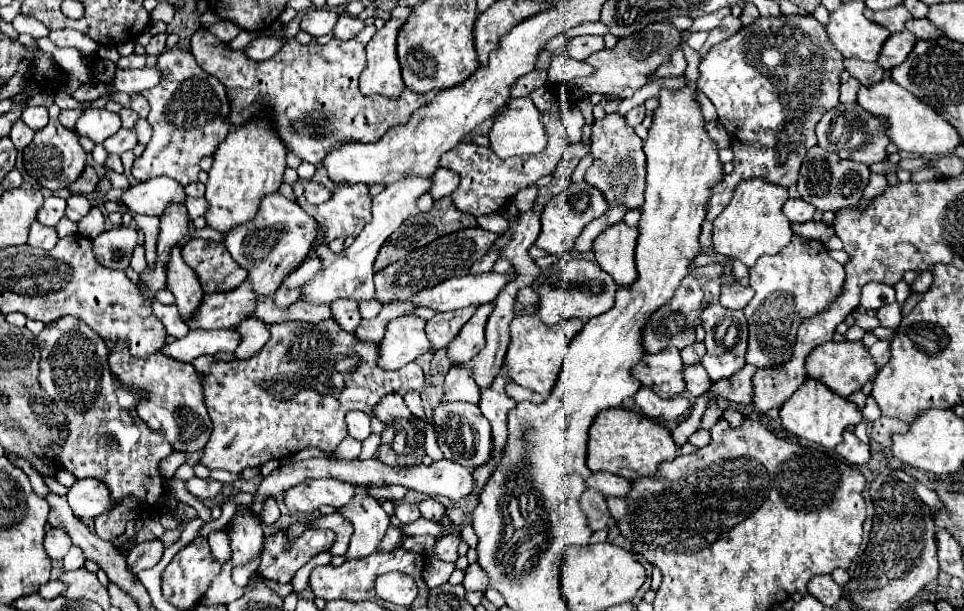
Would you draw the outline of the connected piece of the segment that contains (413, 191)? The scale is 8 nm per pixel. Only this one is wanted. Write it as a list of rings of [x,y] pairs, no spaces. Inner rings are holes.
[[[407,177],[401,179],[399,183],[389,185],[383,193],[379,193],[377,197],[373,197],[373,219],[371,223],[361,231],[361,235],[355,239],[355,243],[345,249],[343,253],[333,253],[328,245],[321,243],[324,234],[324,228],[317,223],[317,235],[315,241],[319,244],[316,248],[317,255],[321,255],[323,259],[323,271],[317,273],[315,279],[311,279],[309,283],[303,285],[303,301],[309,303],[333,303],[335,299],[343,297],[343,299],[355,299],[355,301],[371,301],[375,295],[373,289],[373,261],[381,249],[381,245],[385,243],[385,239],[397,231],[401,227],[401,223],[405,219],[409,219],[411,215],[417,215],[417,199],[429,191],[433,179],[419,179],[419,177]]]

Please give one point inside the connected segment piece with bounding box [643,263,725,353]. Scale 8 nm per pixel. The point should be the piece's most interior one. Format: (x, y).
(675, 324)

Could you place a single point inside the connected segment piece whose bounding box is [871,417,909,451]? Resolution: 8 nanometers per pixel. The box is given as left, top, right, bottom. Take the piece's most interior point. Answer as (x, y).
(886, 426)

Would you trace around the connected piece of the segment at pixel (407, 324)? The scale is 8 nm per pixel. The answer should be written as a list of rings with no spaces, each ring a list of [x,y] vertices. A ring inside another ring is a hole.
[[[415,315],[393,319],[385,331],[383,341],[379,343],[379,367],[401,369],[419,355],[427,353],[431,343],[425,333],[425,323],[425,319]]]

